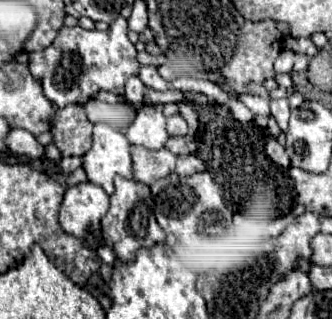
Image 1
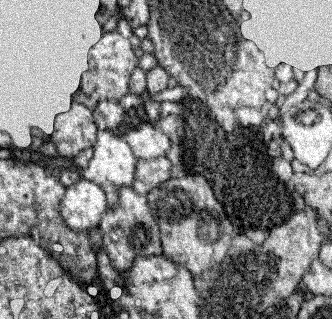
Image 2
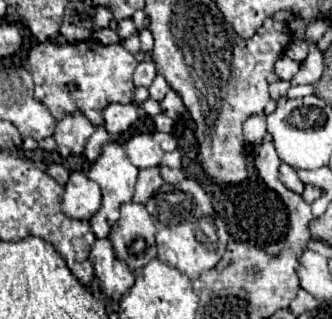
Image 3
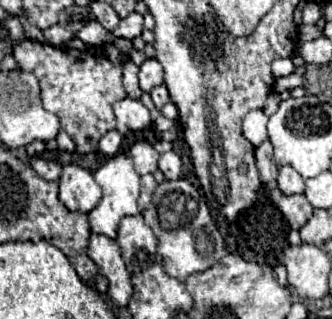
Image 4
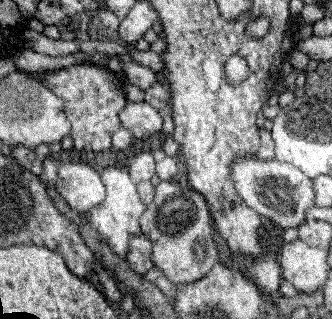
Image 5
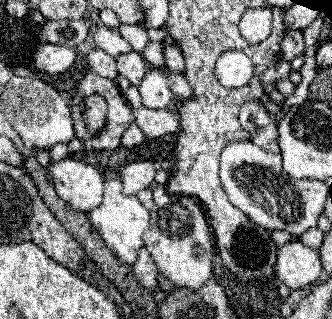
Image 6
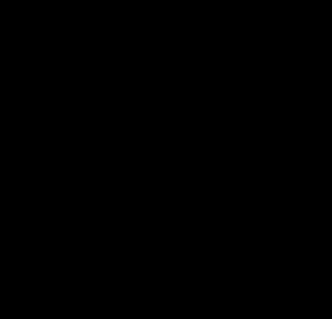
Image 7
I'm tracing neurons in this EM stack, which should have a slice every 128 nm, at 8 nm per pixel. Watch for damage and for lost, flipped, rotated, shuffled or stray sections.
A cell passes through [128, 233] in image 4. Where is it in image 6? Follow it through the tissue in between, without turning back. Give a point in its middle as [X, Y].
[146, 271]

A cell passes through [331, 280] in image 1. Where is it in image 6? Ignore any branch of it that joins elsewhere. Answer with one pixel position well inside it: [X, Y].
[299, 268]

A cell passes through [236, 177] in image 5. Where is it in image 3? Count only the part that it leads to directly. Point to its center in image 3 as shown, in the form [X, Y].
[289, 177]

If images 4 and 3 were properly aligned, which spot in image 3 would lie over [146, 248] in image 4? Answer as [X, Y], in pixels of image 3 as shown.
[146, 248]

